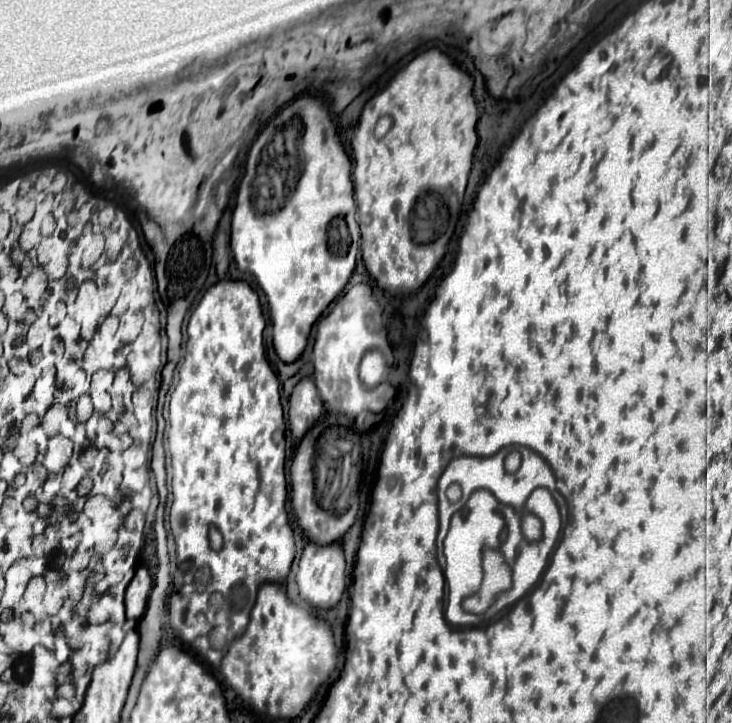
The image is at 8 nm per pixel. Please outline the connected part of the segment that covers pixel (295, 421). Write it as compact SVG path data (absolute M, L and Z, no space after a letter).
M310 377L302 379L290 395L290 431L294 439L302 439L322 415L322 399Z

